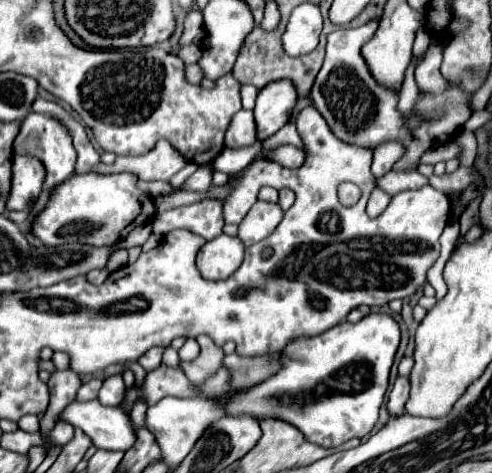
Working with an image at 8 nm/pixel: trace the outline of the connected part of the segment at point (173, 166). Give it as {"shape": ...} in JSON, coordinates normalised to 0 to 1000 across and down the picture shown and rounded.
{"shape":[[[323,296],[299,330],[240,330],[230,347],[213,349],[203,342],[187,362],[205,368],[262,364],[295,385],[339,385],[376,347],[376,334],[348,309],[343,296]]]}

